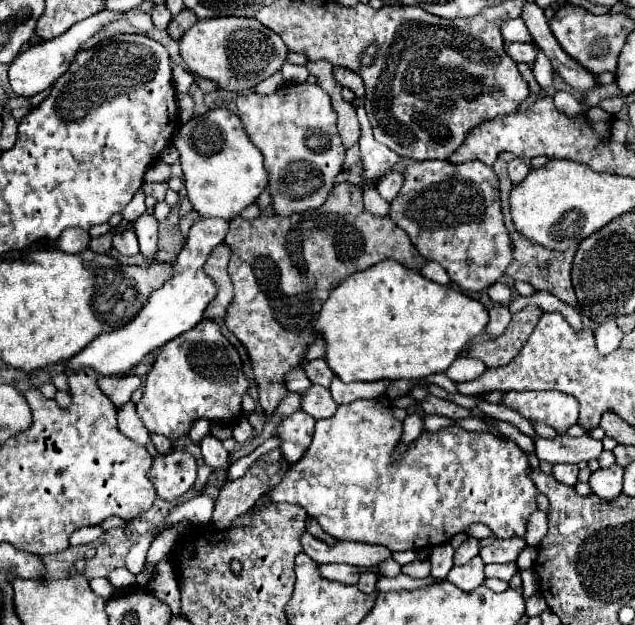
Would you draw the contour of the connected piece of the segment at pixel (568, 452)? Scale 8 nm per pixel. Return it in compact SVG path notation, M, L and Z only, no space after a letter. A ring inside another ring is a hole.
M535 435L535 455L539 459L555 463L579 463L597 459L601 453L601 441L591 439L589 435L569 437L569 435L555 435L553 439L545 439Z

